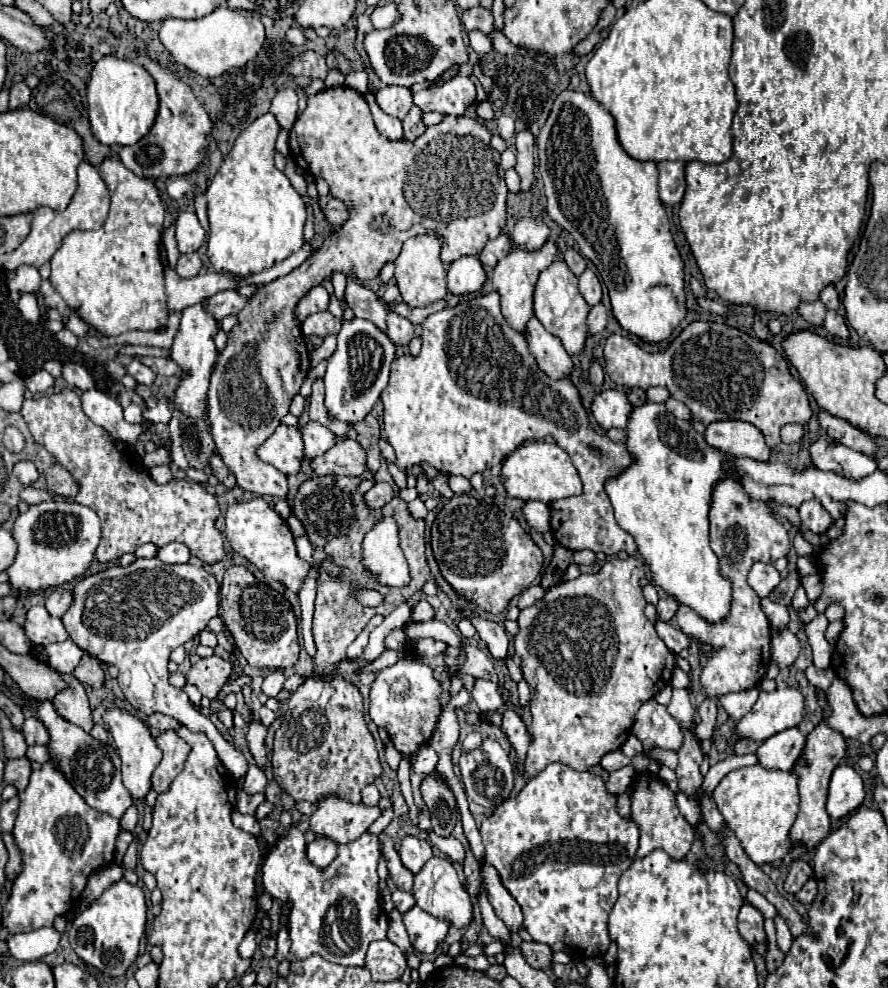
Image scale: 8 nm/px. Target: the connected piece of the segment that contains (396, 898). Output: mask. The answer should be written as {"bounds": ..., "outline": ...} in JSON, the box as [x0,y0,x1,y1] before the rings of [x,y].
{"bounds":[393,890,415,914],"outline":[[[395,890],[395,892],[393,892],[393,904],[395,904],[395,908],[397,908],[401,914],[405,914],[405,912],[409,912],[409,910],[415,906],[415,898],[413,898],[411,892]]]}

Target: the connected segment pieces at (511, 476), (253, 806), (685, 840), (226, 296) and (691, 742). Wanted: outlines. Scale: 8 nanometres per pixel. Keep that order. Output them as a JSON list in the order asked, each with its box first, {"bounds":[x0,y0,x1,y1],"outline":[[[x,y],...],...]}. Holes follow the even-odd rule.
[{"bounds":[503,442,583,504],"outline":[[[529,442],[519,446],[513,454],[503,460],[503,486],[509,496],[521,500],[539,500],[551,504],[555,500],[579,496],[583,492],[581,478],[571,464],[567,452],[555,442]]]},{"bounds":[236,790,265,816],"outline":[[[238,790],[236,797],[236,809],[239,812],[243,812],[243,814],[251,814],[251,816],[253,816],[253,812],[257,810],[257,806],[265,800],[265,794],[253,794],[253,796],[249,796],[249,794],[243,792],[243,790]],[[244,795],[247,795],[249,798],[246,798]]]},{"bounds":[631,776,695,858],"outline":[[[637,776],[637,782],[633,784],[633,798],[631,798],[631,818],[641,830],[639,836],[639,850],[637,858],[647,856],[649,852],[661,848],[671,858],[685,858],[693,840],[695,840],[695,828],[681,816],[675,794],[655,776]]]},{"bounds":[203,290,247,322],"outline":[[[225,290],[207,298],[203,308],[207,308],[207,312],[211,312],[211,316],[215,316],[215,320],[221,322],[229,314],[239,314],[245,304],[247,304],[247,298],[239,296],[237,290]]]},{"bounds":[677,730,703,792],"outline":[[[687,730],[681,750],[677,752],[679,766],[677,766],[677,782],[681,792],[695,792],[703,784],[703,776],[699,772],[699,764],[703,760],[703,752],[695,740],[695,736]]]}]

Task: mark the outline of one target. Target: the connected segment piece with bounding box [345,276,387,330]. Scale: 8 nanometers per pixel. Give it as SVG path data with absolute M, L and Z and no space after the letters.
M353 277L347 278L347 290L345 290L345 302L355 312L357 318L375 322L379 330L385 330L385 318L387 318L387 306L379 300L379 296L357 282Z

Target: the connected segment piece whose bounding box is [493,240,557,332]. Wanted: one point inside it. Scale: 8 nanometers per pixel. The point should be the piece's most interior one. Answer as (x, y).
(514, 278)

